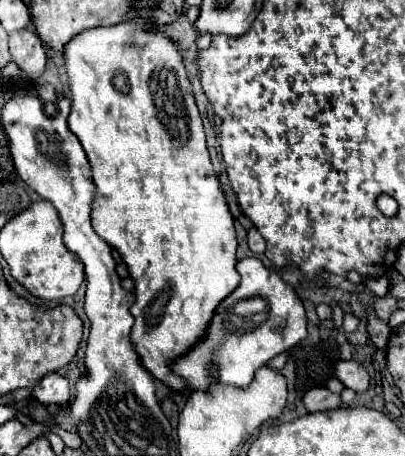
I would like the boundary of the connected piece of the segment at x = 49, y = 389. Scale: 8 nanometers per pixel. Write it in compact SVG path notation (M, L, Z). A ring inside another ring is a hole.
M49 373L39 381L37 387L33 387L33 397L41 405L63 405L71 399L71 387L65 377Z

